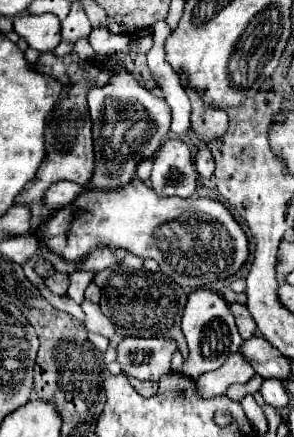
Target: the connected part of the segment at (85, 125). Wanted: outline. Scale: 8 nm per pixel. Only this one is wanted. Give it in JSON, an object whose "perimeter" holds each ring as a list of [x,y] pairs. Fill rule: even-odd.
{"perimeter":[[[74,51],[64,55],[64,57],[54,57],[52,53],[42,53],[42,57],[36,63],[36,69],[40,73],[52,75],[64,85],[64,95],[60,103],[54,107],[52,115],[48,117],[48,127],[46,127],[46,159],[40,165],[36,179],[32,179],[24,191],[16,197],[16,203],[26,203],[32,207],[32,229],[34,233],[40,223],[50,215],[46,207],[42,207],[42,197],[46,189],[56,183],[56,181],[72,181],[78,185],[88,185],[92,175],[94,175],[94,147],[92,147],[92,121],[88,113],[88,103],[86,95],[94,87],[104,87],[112,71],[102,67],[98,61],[82,61]],[[52,119],[52,121],[50,121]]]}

